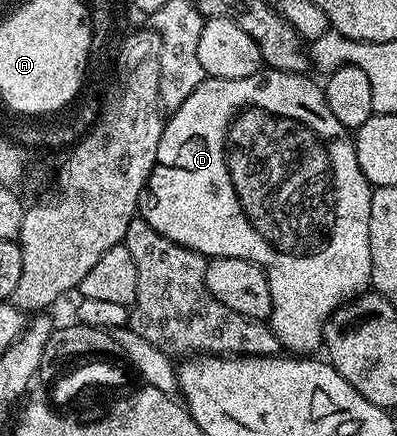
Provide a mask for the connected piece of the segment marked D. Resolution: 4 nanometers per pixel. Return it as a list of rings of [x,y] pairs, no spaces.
[[[266,67],[264,70],[251,74],[247,78],[231,78],[230,80],[215,80],[206,78],[198,88],[187,98],[187,102],[183,102],[183,106],[176,108],[173,113],[165,120],[165,128],[161,132],[159,138],[159,146],[157,147],[157,161],[151,170],[151,174],[147,178],[144,190],[141,191],[139,201],[140,219],[146,220],[151,227],[159,234],[163,234],[163,238],[171,238],[171,242],[175,242],[184,248],[190,248],[201,253],[206,258],[216,258],[218,256],[238,256],[244,260],[249,260],[252,264],[258,266],[265,271],[267,282],[271,286],[271,314],[268,318],[268,325],[273,329],[273,333],[277,336],[277,341],[281,343],[282,349],[288,350],[293,354],[313,354],[313,352],[322,347],[323,337],[325,335],[325,324],[331,318],[331,314],[335,309],[341,308],[349,303],[356,296],[362,295],[370,287],[373,278],[373,263],[371,262],[371,230],[369,229],[369,219],[371,218],[371,198],[373,197],[374,187],[370,184],[369,179],[363,174],[363,170],[359,170],[359,158],[355,154],[355,146],[353,145],[354,137],[351,135],[350,129],[343,126],[343,122],[339,122],[339,118],[335,118],[335,114],[331,114],[331,106],[327,106],[327,98],[325,97],[325,89],[320,83],[310,79],[311,76],[299,72],[284,72],[283,70],[275,70]]]

